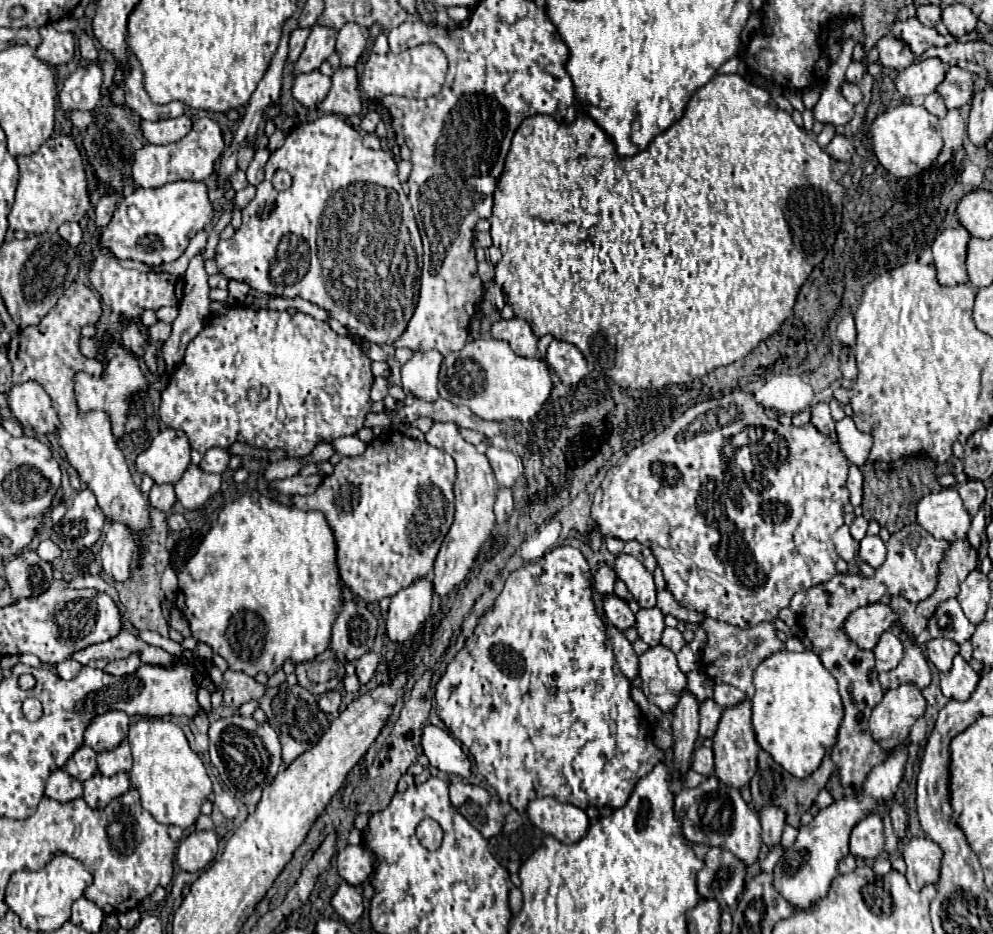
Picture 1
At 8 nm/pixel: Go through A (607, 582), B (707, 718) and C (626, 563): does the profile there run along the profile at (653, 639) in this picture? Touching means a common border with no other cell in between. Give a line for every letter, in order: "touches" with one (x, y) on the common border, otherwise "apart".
A: apart
B: apart
C: touches (648, 608)

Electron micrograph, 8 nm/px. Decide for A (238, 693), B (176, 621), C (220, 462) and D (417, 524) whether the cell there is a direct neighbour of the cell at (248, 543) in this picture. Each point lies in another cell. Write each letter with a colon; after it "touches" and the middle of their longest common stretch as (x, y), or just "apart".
A: touches (241, 671)
B: touches (184, 617)
C: apart
D: touches (331, 530)

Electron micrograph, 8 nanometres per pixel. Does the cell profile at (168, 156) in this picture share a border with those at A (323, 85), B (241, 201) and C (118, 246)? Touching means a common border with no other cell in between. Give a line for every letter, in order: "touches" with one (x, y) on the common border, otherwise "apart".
A: apart
B: apart
C: touches (170, 182)

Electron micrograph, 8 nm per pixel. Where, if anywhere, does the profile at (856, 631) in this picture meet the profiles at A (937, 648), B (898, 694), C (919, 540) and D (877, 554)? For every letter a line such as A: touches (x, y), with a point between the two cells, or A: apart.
A: apart
B: apart
C: touches (846, 632)
D: apart

